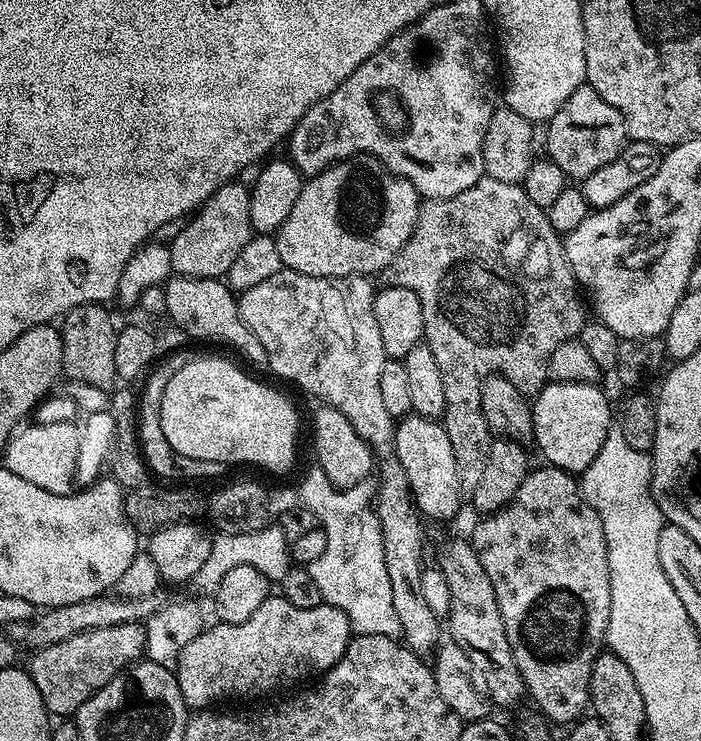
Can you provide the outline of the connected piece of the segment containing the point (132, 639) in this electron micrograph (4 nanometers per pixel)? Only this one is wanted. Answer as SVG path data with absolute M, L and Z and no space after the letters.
M139 623L102 626L102 630L74 634L66 642L45 644L35 651L26 663L26 671L34 686L38 686L38 694L42 694L44 707L53 717L72 718L106 682L145 655L144 629Z

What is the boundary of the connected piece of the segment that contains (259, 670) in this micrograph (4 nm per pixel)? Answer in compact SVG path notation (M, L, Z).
M279 594L269 595L266 602L262 602L262 606L258 606L258 610L254 610L254 615L251 618L246 618L246 622L238 622L237 624L222 624L219 622L205 627L203 632L198 634L198 638L194 638L194 642L189 642L186 645L186 650L182 650L182 654L178 658L175 666L176 681L182 690L182 698L184 703L192 710L208 710L216 704L219 700L228 700L231 696L264 696L267 692L272 692L279 686L283 680L304 680L307 676L313 678L319 677L321 674L329 672L332 667L342 658L342 654L348 648L348 643L351 642L354 629L352 623L346 618L346 614L342 610L338 610L329 604L319 604L310 610L302 610L302 606L294 606L291 602L286 602L284 597Z

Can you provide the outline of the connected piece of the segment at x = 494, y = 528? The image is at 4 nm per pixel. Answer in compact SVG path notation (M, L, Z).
M543 466L533 467L528 476L518 486L514 498L504 508L480 518L476 529L470 535L472 548L478 554L478 562L482 562L482 570L486 570L486 578L490 578L490 586L494 586L494 598L498 598L498 610L502 610L502 622L506 630L506 638L510 642L510 650L514 654L514 662L524 679L524 687L527 695L545 712L553 725L571 725L581 719L589 707L588 695L590 694L590 674L596 661L596 656L606 644L608 623L610 622L610 570L608 569L608 551L606 550L606 538L602 530L602 522L598 514L584 501L584 494L580 491L577 477L570 472L563 472L561 468Z

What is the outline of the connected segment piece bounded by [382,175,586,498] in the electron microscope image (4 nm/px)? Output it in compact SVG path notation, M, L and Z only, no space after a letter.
M485 175L474 182L470 190L454 194L454 198L421 203L412 237L402 246L394 262L384 269L382 279L387 286L414 290L418 302L422 302L424 340L438 361L446 389L442 423L454 449L458 486L465 497L471 498L474 490L478 490L478 482L482 482L482 466L486 466L493 442L480 409L480 381L488 376L505 376L525 394L541 392L549 383L550 354L554 354L562 342L577 339L586 322L586 304L566 258L561 233L550 226L547 211L526 198L521 185L498 182L498 178Z

